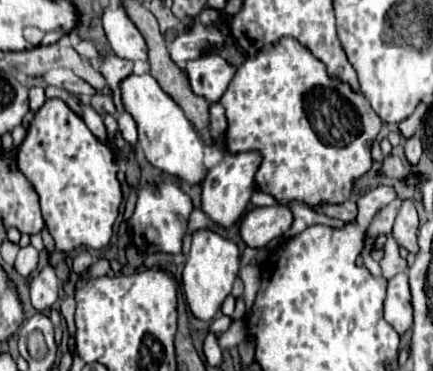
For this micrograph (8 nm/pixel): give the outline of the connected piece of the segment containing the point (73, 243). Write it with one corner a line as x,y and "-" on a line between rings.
48,99
34,115
26,139
18,149
18,169
34,185
40,197
42,217
56,241
58,251
70,253
82,245
102,249
110,243
122,191
116,179
118,165
114,163
112,151
112,137
118,131
118,125
112,115
106,115
104,123
110,139
108,143
98,143
98,139
90,135
86,123
82,123
82,119
74,115
66,103
60,99

